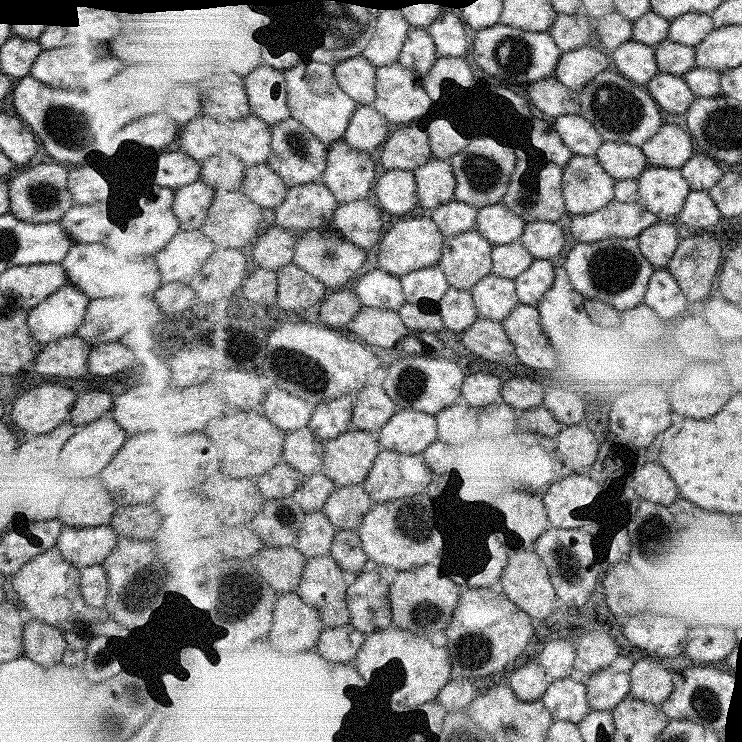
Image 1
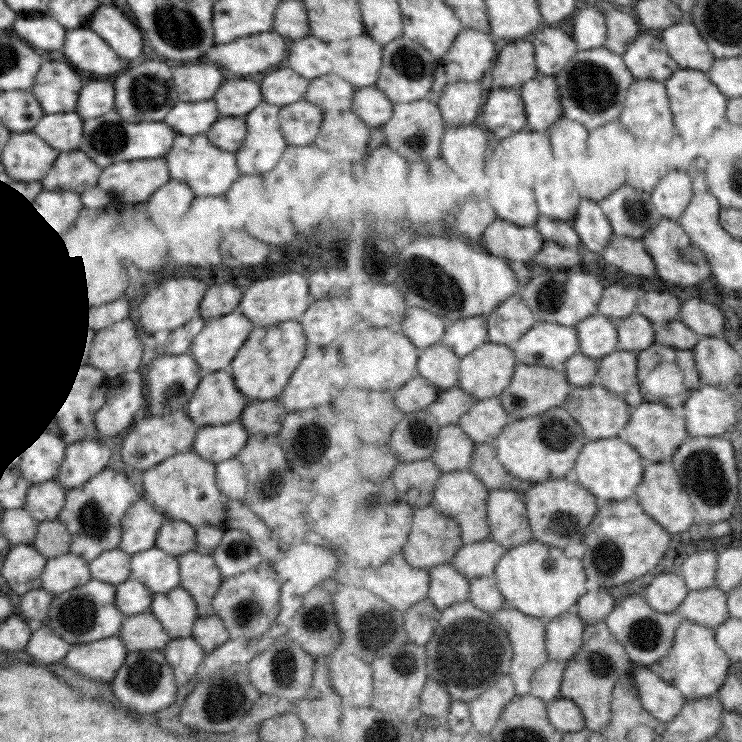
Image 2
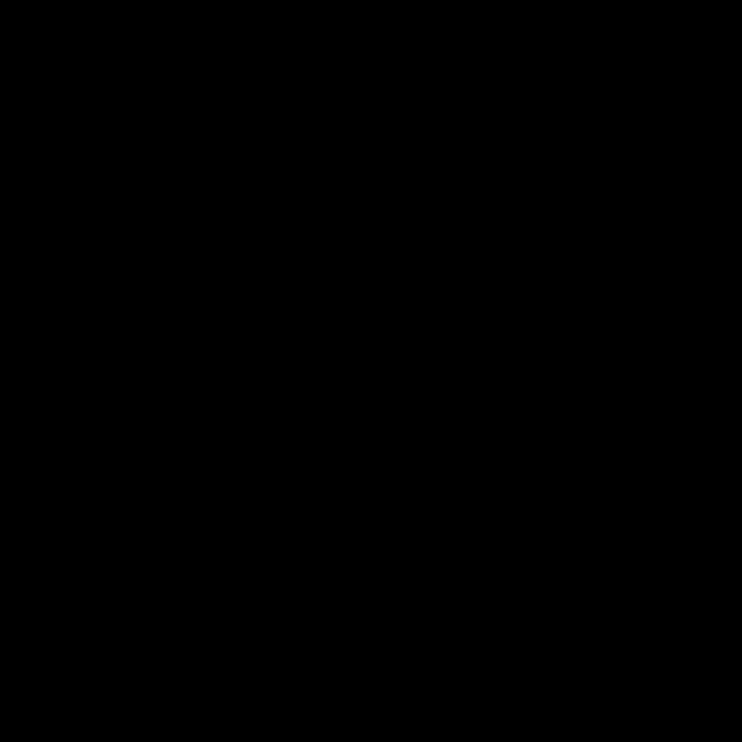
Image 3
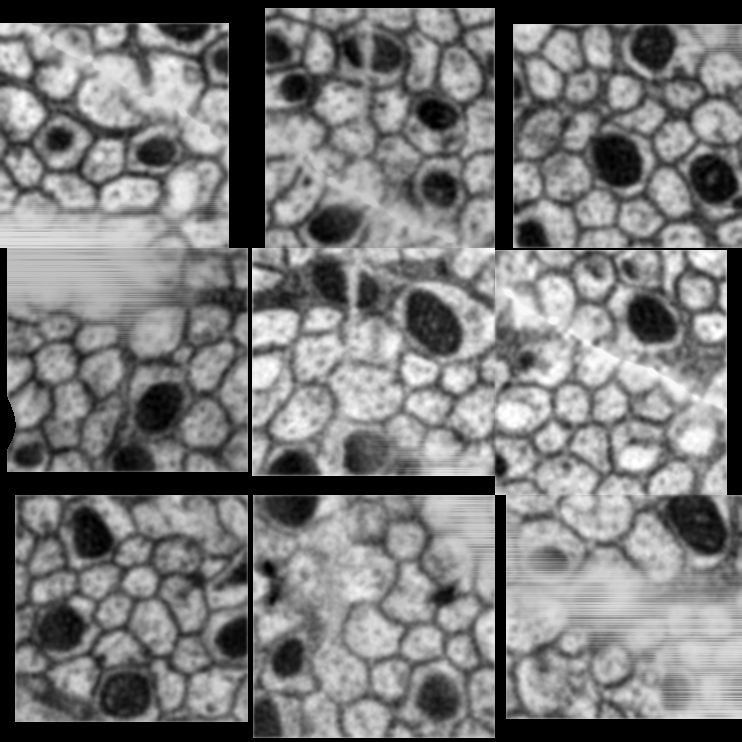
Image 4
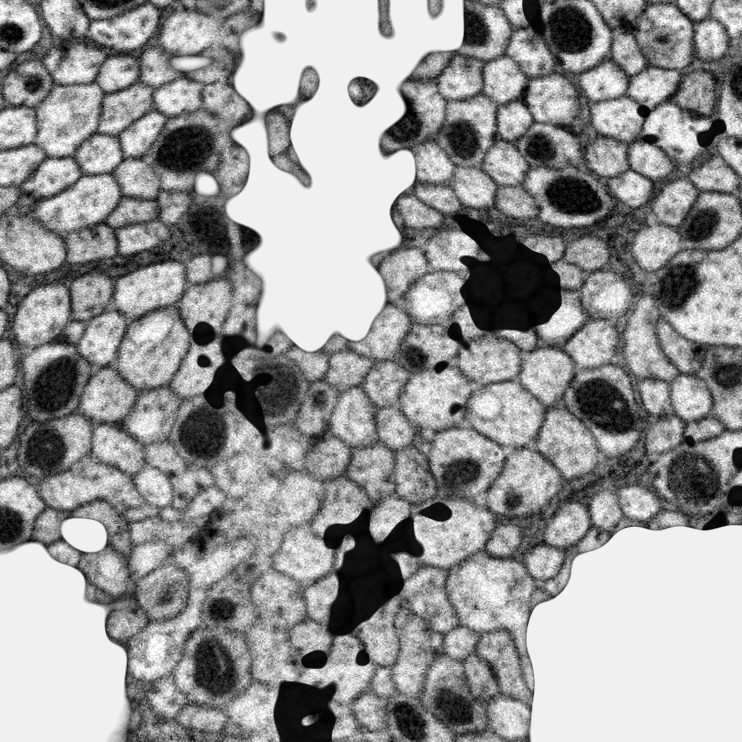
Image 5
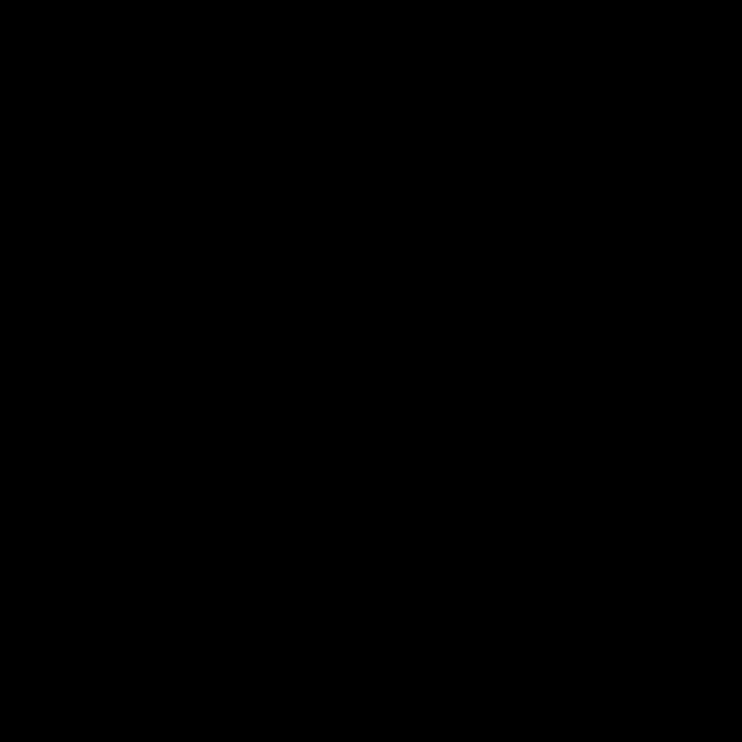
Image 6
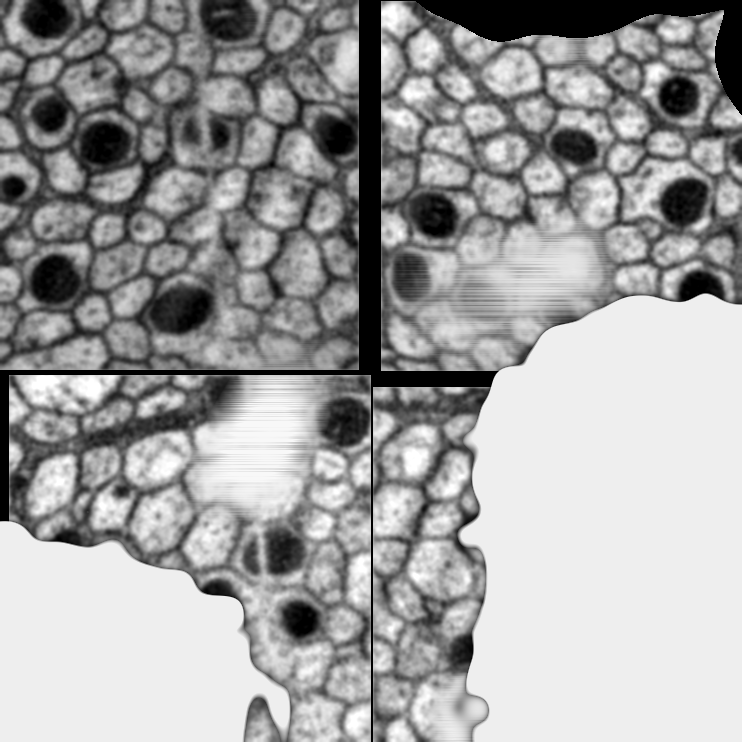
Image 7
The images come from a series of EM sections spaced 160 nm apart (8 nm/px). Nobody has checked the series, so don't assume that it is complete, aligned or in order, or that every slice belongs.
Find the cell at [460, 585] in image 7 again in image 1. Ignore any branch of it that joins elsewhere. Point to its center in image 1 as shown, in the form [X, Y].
[409, 533]

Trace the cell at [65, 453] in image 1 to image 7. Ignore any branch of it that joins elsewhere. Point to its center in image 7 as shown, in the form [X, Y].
[111, 507]

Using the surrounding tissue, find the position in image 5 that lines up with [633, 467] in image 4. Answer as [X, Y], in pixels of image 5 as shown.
[554, 331]

